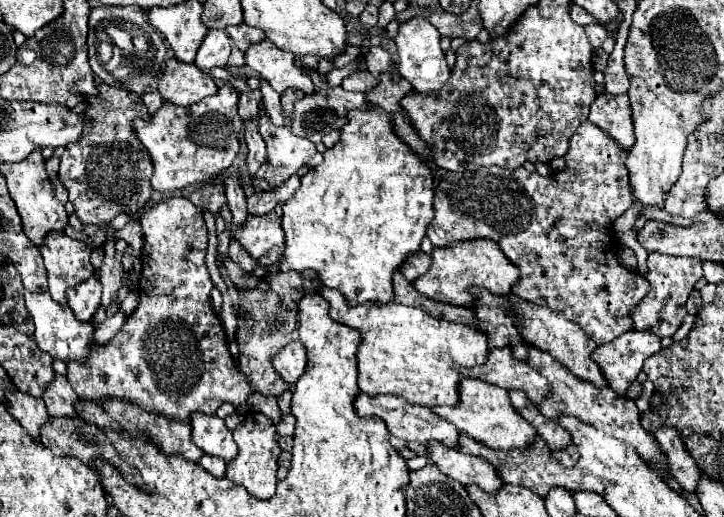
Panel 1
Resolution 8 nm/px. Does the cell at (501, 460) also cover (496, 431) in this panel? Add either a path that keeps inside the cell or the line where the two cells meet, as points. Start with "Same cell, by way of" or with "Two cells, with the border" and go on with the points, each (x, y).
Two cells, with the border (469, 436), (473, 437), (473, 439), (477, 440), (480, 444), (485, 444), (486, 448), (502, 449), (503, 451), (510, 451), (511, 449), (527, 449)

